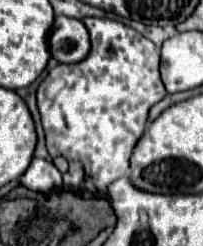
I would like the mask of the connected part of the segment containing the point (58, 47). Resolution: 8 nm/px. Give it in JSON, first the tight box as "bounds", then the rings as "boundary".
{"bounds":[48,16,90,64],"boundary":[[[56,16],[48,46],[50,46],[50,54],[58,62],[62,62],[62,64],[80,62],[90,52],[88,30],[80,20]]]}

